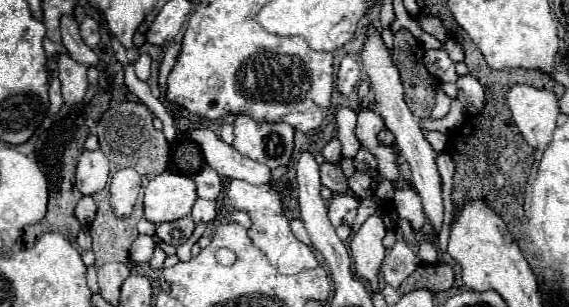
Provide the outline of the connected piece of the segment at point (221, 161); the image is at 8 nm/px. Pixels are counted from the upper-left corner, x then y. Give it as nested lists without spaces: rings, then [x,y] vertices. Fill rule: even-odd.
[[[210,129],[190,131],[190,137],[200,143],[206,163],[212,169],[216,169],[222,177],[242,179],[242,181],[248,181],[250,185],[272,183],[270,167],[240,155],[232,145],[226,145],[224,141],[220,141]]]

